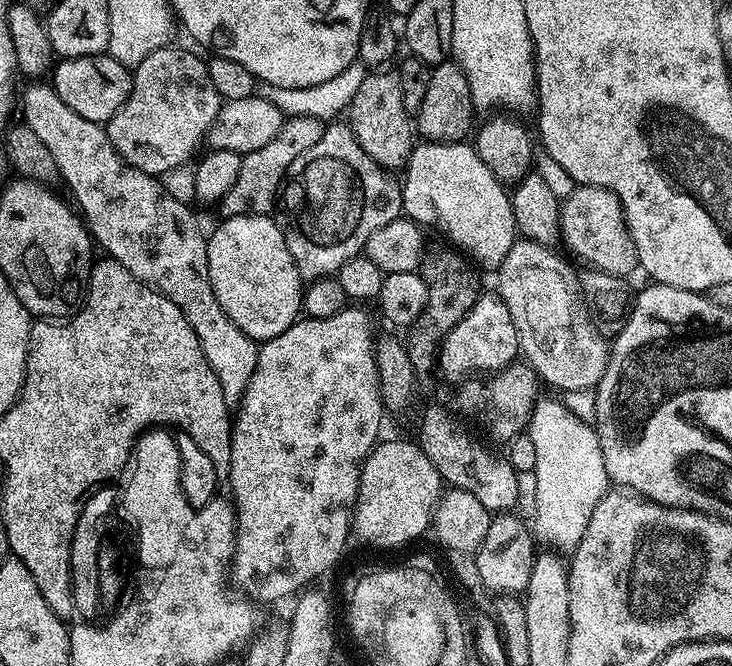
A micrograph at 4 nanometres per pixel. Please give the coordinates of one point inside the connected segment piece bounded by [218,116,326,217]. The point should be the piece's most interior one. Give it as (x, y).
(262, 172)

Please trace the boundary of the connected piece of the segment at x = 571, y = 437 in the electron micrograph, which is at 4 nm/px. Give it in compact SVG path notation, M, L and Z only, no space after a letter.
M544 399L532 411L526 431L534 438L534 450L538 453L535 539L541 545L549 544L549 549L557 553L571 553L579 546L582 534L586 534L594 506L610 491L598 434L589 421L587 424L582 417L575 416L566 405Z

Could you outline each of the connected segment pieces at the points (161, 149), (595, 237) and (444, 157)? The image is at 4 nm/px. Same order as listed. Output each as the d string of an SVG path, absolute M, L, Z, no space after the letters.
M176 47L146 54L134 69L132 95L106 122L108 137L117 154L130 166L157 178L195 154L222 103L214 82L210 82L205 57L195 56L188 48Z
M581 184L573 187L572 192L560 204L560 231L559 235L576 252L581 252L590 263L601 273L628 278L632 271L637 271L638 261L636 258L636 247L628 233L628 223L624 217L624 206L622 202L610 191L598 184Z
M417 143L402 175L402 212L407 219L445 232L447 243L475 261L481 269L499 269L518 239L514 210L505 185L499 184L494 174L486 170L486 162L482 162L471 143Z

